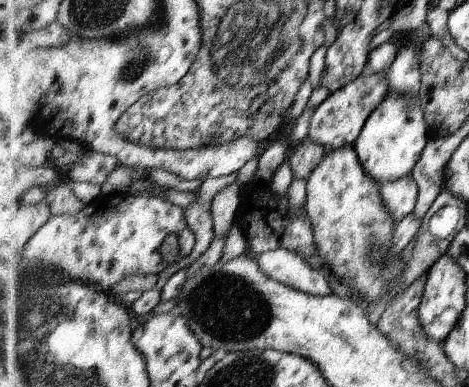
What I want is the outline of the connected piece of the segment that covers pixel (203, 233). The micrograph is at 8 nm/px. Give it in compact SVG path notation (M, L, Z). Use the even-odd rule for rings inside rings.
M237 172L230 174L230 176L209 178L201 187L199 199L190 208L184 209L190 226L197 233L197 247L187 261L196 262L210 248L214 237L217 235L213 213L216 195L236 181L242 181L242 175Z

